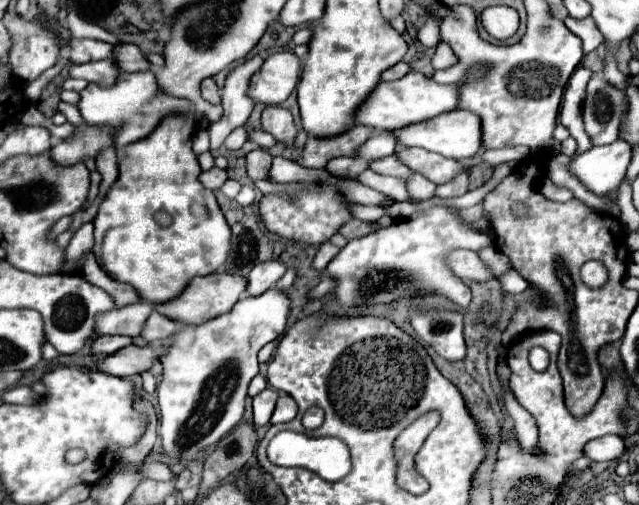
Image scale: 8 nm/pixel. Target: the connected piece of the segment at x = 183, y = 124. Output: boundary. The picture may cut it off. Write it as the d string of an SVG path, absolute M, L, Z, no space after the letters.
M167 114L147 138L127 146L119 160L119 176L99 204L99 212L93 220L92 252L101 268L111 278L131 284L141 298L149 302L175 298L191 278L215 272L221 262L225 262L225 254L229 254L231 230L217 206L215 194L205 190L199 182L201 166L191 148L193 132L193 114Z

